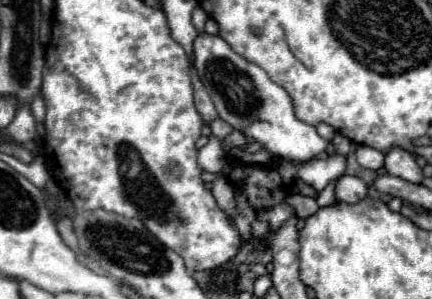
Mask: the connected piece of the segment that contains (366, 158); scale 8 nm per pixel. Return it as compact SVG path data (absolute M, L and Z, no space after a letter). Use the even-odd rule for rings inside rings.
M359 146L355 150L355 154L361 154L359 156L359 162L363 168L371 168L371 170L379 170L383 168L383 160L385 160L385 154L375 150L375 148L369 148L369 146Z

